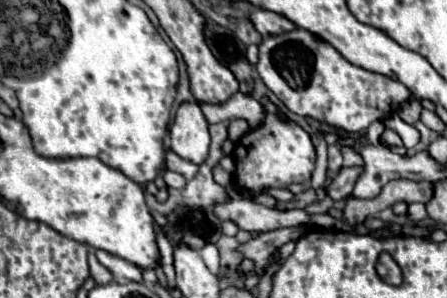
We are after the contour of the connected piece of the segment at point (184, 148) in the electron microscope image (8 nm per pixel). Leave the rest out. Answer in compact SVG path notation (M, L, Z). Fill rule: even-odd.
M181 103L173 125L171 125L171 149L197 165L205 161L205 153L209 151L209 131L207 119L201 113L197 103Z

